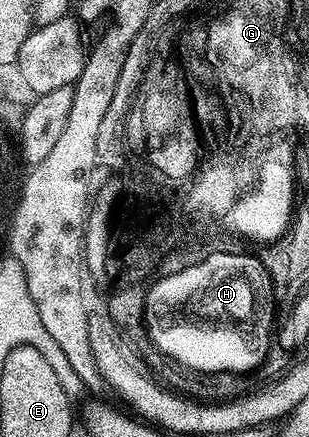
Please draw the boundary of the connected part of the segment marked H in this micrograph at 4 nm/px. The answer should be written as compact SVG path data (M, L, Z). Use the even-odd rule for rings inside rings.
M219 252L216 255L210 255L203 262L195 261L193 264L187 264L183 271L176 275L159 277L158 283L154 287L146 290L146 332L150 336L151 342L162 351L167 359L173 360L179 366L187 371L198 370L201 374L215 374L216 372L232 371L233 374L251 372L266 358L266 353L272 348L272 335L276 330L276 319L274 320L274 310L276 303L274 298L273 282L270 279L268 271L258 256L250 254L225 254Z

